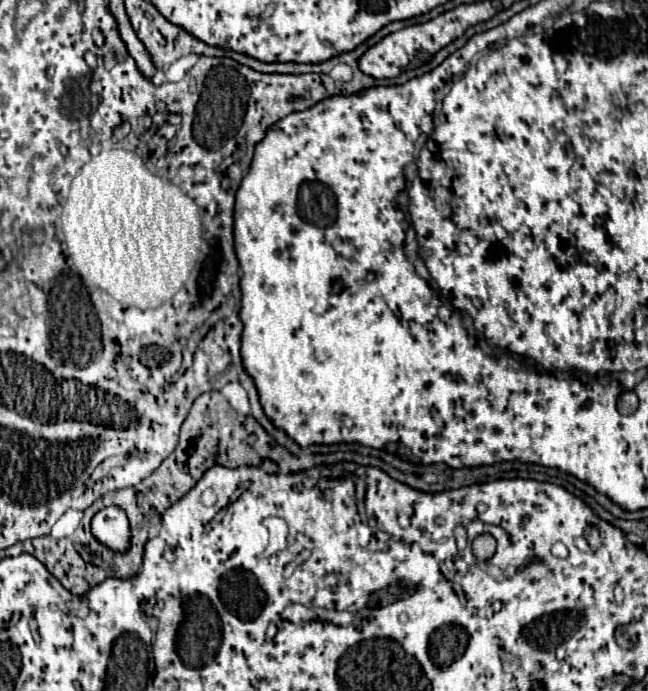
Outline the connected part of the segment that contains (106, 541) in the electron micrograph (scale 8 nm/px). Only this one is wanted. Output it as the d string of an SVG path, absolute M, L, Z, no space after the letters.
M118 505L100 509L90 521L90 531L96 541L118 553L128 551L128 545L132 543L128 515Z

